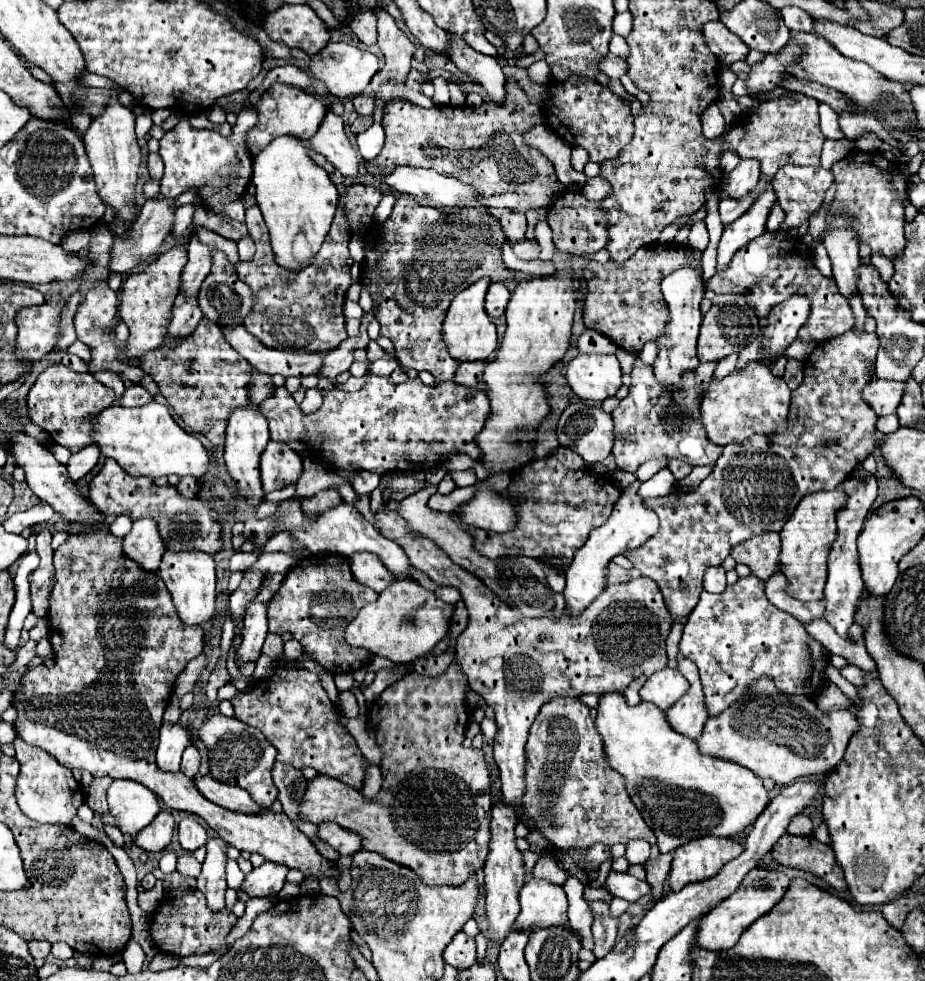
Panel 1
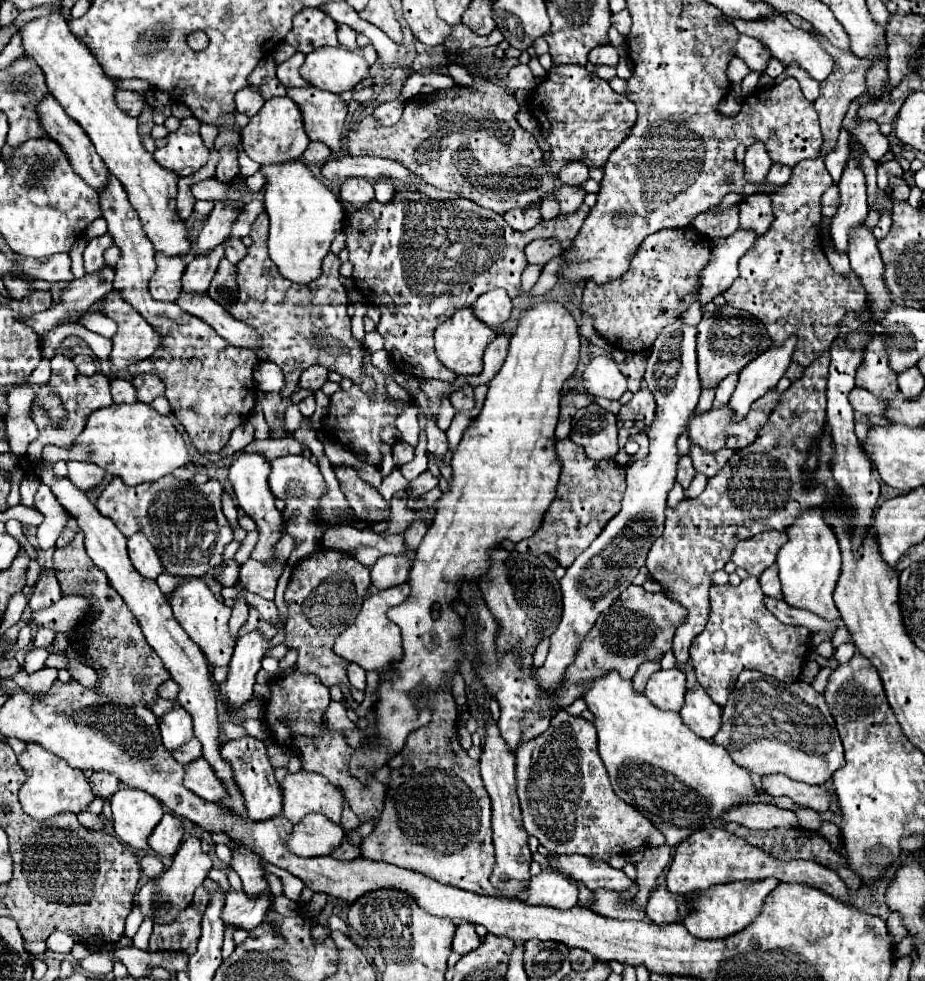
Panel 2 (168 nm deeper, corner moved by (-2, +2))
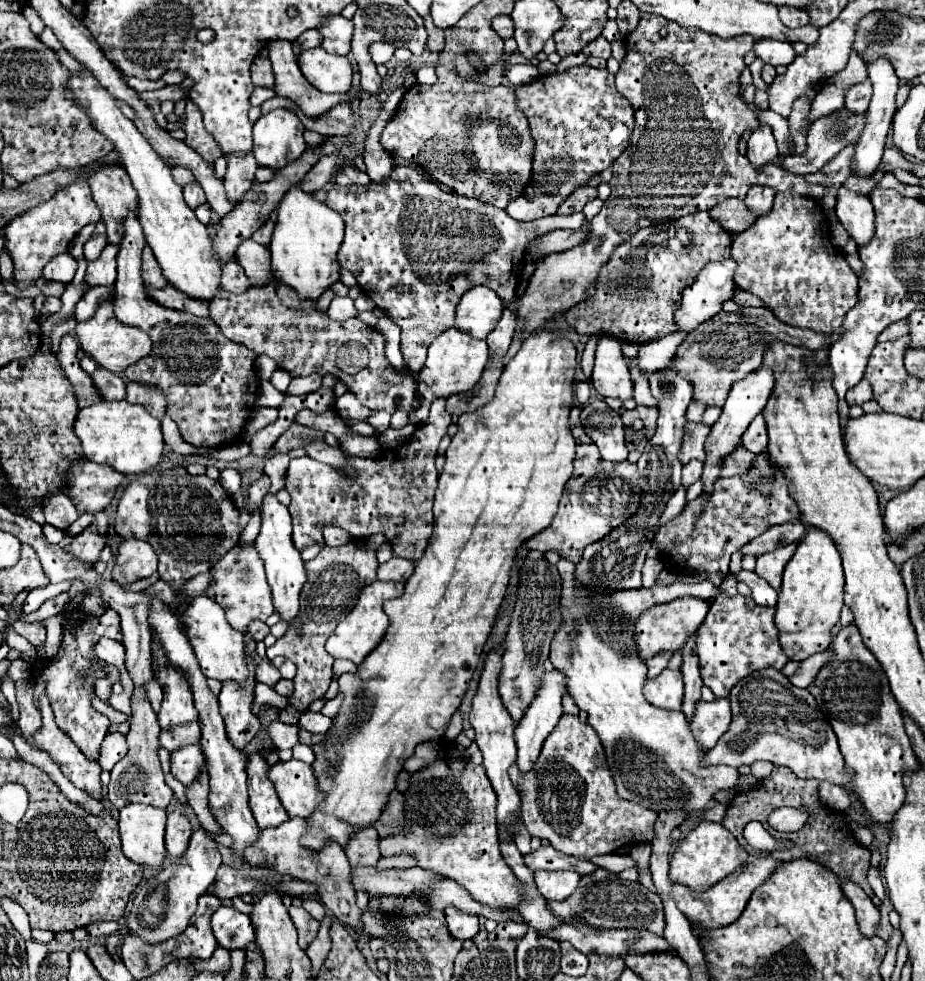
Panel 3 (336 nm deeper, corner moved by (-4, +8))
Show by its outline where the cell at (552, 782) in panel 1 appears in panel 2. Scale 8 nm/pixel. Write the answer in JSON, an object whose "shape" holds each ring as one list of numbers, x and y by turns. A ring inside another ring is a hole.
{"shape":[[560,710,552,716,550,728,526,742,522,748,516,748,516,780,524,828,528,834,536,836,540,844,550,850,550,854,582,854,592,860,608,862,618,848,628,848,628,832,634,832,634,848,658,848,664,844,664,836,658,828,614,794,608,772,598,754,598,738,592,722]]}

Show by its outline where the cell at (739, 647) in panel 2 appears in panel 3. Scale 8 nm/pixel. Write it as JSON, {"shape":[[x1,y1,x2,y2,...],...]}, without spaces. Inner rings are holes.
{"shape":[[718,594,706,620,698,628,694,654,700,660,700,674,704,684,716,698,724,698,736,686,738,680,750,676,754,670,776,668,782,670,788,662,778,642,778,628,774,626,774,608,754,604,752,596,726,596]]}

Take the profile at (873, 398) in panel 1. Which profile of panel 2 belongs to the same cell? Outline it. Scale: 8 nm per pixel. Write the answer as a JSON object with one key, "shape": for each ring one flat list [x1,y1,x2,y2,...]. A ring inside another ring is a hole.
{"shape":[[854,388,850,392,850,404,856,412,860,414,876,414,876,416,884,416,884,412,888,410,888,400,880,400,876,398,872,392,864,390,864,388]]}

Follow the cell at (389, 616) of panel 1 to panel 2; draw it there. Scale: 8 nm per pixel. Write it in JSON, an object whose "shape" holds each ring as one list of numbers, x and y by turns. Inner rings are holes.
{"shape":[[404,582,404,584,400,584,400,586,380,590,378,594,370,596,368,600,364,600,362,610,360,610,354,626,348,626,348,628,336,638,334,652,336,652,338,656,348,658,350,662,356,662,356,664,362,666,364,670,376,670,376,672,380,672,380,670,392,666,394,662,402,660,402,656,404,656,404,650,402,650,402,632,400,632,400,628,386,616,386,610,392,608,392,606,402,604,404,600,408,600,408,596,410,596,410,584]]}

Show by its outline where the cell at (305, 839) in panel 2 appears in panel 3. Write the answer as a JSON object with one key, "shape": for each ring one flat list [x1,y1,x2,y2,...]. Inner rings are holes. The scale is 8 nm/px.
{"shape":[[290,818,284,824,276,828,266,828,260,832,258,840,244,850,246,862,250,866,262,866,262,868,272,868,282,876,292,876,298,880,308,880,318,886,318,896,324,902,324,906,336,916,344,926,356,930,358,936,364,936,364,922,362,922,362,910,356,906,356,890,352,886,352,868,348,864,348,858,344,850,330,842,324,850,312,852,300,846,300,836,304,834,304,818]]}

